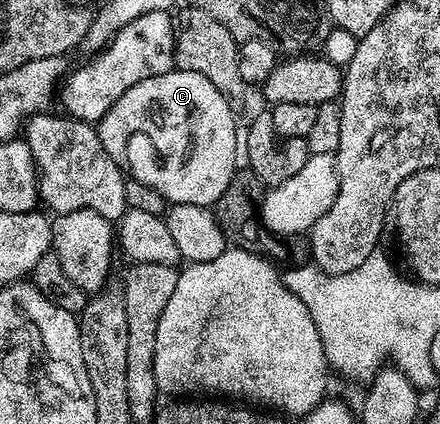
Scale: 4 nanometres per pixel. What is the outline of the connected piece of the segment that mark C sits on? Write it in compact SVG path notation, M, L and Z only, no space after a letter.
M174 69L159 77L147 77L147 81L139 81L139 85L131 85L131 89L107 109L96 129L103 149L107 149L111 161L115 161L128 178L146 183L170 204L209 207L216 204L223 189L235 179L233 166L237 163L237 155L239 159L239 131L237 135L233 111L223 93L219 93L207 77L194 71Z

